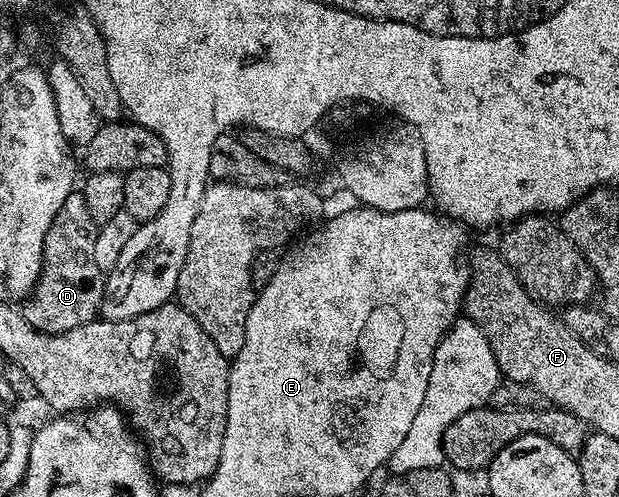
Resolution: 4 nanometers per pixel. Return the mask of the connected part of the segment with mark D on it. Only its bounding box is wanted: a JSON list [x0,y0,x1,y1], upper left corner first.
[22,192,104,334]

